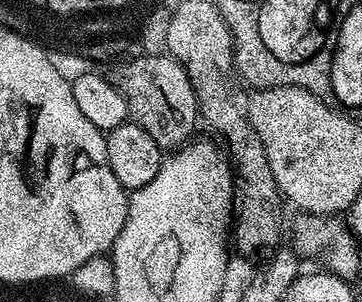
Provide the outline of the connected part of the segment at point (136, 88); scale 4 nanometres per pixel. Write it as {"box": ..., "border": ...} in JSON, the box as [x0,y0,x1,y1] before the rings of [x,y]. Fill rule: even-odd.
{"box":[111,52,199,152],"border":[[[165,52],[158,54],[146,53],[142,57],[133,58],[130,62],[115,67],[113,74],[111,73],[111,81],[115,88],[119,88],[123,100],[127,100],[129,121],[136,126],[141,126],[143,132],[147,132],[147,136],[151,136],[151,140],[155,140],[155,144],[161,146],[162,151],[172,152],[184,146],[196,135],[193,133],[197,130],[197,122],[199,126],[197,94],[193,91],[193,85],[187,76],[187,72],[176,58]]]}

